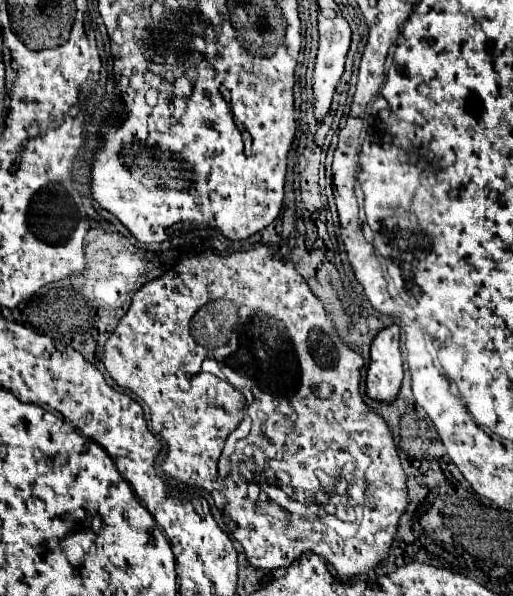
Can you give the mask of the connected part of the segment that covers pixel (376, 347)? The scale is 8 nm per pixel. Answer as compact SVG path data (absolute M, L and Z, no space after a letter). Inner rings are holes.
M387 326L371 344L371 364L367 370L367 396L379 402L393 402L399 394L403 368L399 352L399 326Z

